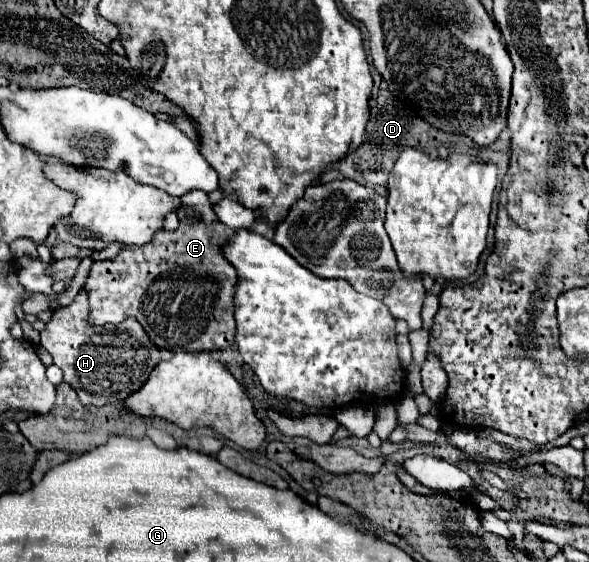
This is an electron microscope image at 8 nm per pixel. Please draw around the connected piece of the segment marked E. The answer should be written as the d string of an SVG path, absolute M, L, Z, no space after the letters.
M203 221L195 225L181 223L177 231L159 231L151 243L143 247L125 247L111 261L95 261L89 273L89 279L83 287L89 299L89 317L91 325L117 325L127 317L137 319L149 339L159 349L169 351L219 351L229 349L235 337L235 319L233 319L233 293L237 285L235 267L221 255L219 241L229 239L231 229L223 223L205 225Z

